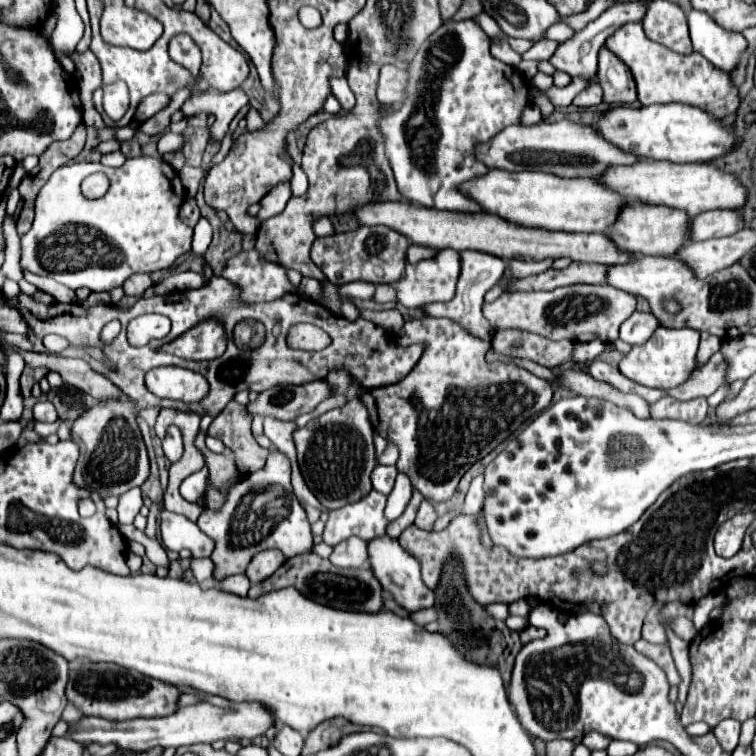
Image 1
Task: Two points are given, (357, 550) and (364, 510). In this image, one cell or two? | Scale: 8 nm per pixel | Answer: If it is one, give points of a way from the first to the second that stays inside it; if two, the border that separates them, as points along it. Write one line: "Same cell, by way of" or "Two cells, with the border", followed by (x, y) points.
Two cells, with the border (333, 547), (340, 544), (340, 542), (343, 542), (344, 540), (351, 538), (352, 536), (357, 536), (362, 540), (368, 541)

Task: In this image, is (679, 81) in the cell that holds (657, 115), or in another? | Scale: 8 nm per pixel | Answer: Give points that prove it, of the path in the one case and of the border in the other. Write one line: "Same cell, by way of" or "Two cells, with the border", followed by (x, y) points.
Two cells, with the border (638, 106), (646, 107), (671, 103), (687, 104), (688, 106), (699, 108), (701, 111), (707, 112), (710, 116), (722, 121)

